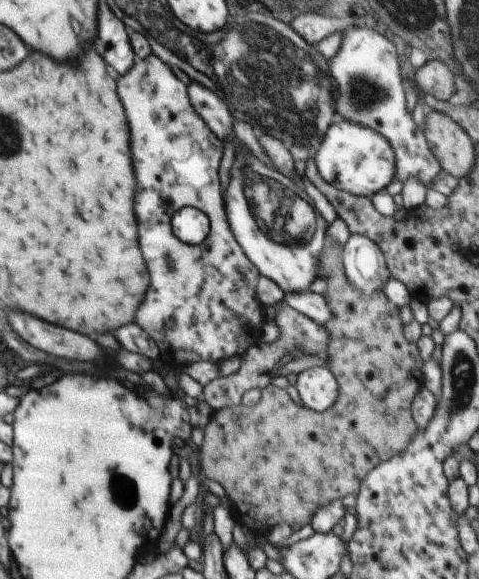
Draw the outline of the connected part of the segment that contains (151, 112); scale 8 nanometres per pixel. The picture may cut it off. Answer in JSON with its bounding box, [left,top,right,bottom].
[119,53,264,365]

